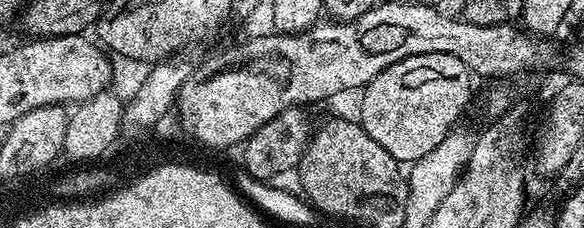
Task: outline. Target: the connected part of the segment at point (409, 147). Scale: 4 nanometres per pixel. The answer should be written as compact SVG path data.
M427 53L426 55L408 56L406 59L392 64L386 71L380 72L371 83L364 87L360 95L362 99L360 101L360 117L358 116L359 124L362 125L366 133L370 135L380 147L386 148L386 151L395 157L396 161L404 165L410 165L412 162L428 155L430 151L445 138L445 135L453 130L455 126L453 124L459 119L470 101L470 93L472 91L471 80L473 81L471 70L468 70L460 59L455 59L452 55L446 55L445 53Z

